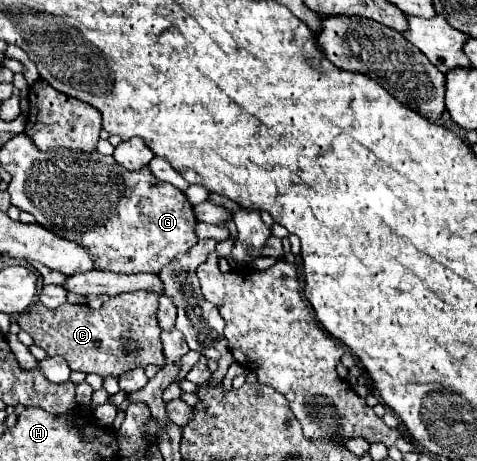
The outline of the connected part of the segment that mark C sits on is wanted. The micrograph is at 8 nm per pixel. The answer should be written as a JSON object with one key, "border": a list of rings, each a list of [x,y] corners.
{"border":[[[148,291],[120,293],[110,297],[98,311],[88,305],[64,303],[58,309],[46,309],[42,303],[32,303],[28,311],[18,317],[18,325],[34,337],[50,357],[64,357],[72,371],[96,373],[100,377],[120,377],[132,369],[148,365],[164,365],[160,327],[156,325],[158,295]]]}

